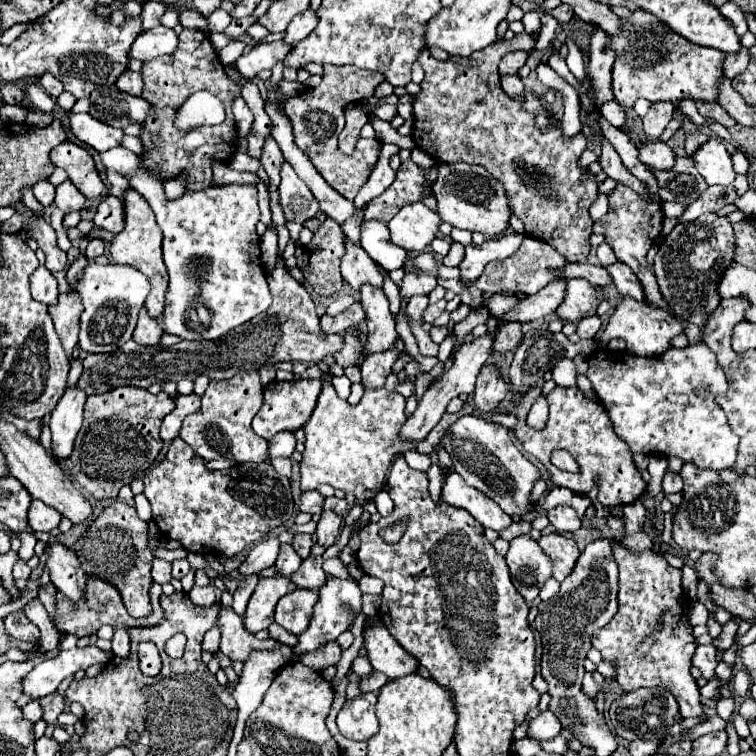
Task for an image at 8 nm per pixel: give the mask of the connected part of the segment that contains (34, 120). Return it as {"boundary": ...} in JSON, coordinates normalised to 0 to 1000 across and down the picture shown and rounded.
{"boundary":[[[38,147],[38,152],[36,152],[36,157],[33,157],[33,163],[36,165],[46,165],[46,168],[60,168],[60,165],[65,165],[70,160],[70,155],[65,152],[65,149],[57,149],[57,147]]]}

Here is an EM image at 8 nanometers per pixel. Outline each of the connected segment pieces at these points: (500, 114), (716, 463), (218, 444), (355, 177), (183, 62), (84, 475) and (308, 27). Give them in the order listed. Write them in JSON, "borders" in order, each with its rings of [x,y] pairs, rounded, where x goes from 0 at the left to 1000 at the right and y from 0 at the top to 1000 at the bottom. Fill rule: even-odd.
{"borders":[[[[689,44],[681,52],[668,54],[663,52],[655,60],[623,73],[623,75],[594,75],[594,81],[578,81],[570,75],[567,65],[557,65],[552,83],[562,94],[562,104],[557,110],[557,123],[546,131],[546,152],[549,152],[549,171],[546,184],[554,197],[570,205],[575,213],[586,216],[628,216],[639,218],[657,239],[665,239],[671,250],[671,263],[676,279],[694,295],[694,308],[726,321],[734,332],[745,335],[750,345],[769,348],[779,337],[779,311],[784,308],[784,290],[779,287],[779,274],[790,263],[790,239],[774,237],[771,224],[763,218],[763,210],[776,194],[776,184],[771,176],[763,176],[755,184],[745,184],[742,165],[729,168],[726,155],[729,149],[718,142],[718,134],[708,124],[694,120],[697,139],[689,142],[679,131],[673,131],[663,110],[657,110],[657,86],[676,67],[705,67],[710,57],[710,44]]],[[[906,430],[909,451],[911,456],[903,462],[885,462],[882,467],[872,472],[840,472],[829,464],[813,467],[803,462],[792,462],[782,467],[776,501],[782,504],[790,525],[803,541],[806,557],[811,562],[811,570],[819,581],[824,581],[837,599],[851,602],[882,602],[882,604],[898,604],[903,612],[917,612],[925,620],[959,620],[972,615],[978,578],[967,573],[967,562],[962,557],[962,549],[951,536],[946,536],[946,525],[951,520],[962,517],[962,499],[956,488],[951,488],[951,480],[946,478],[946,467],[925,451],[927,435],[919,430]]],[[[324,491],[298,504],[279,504],[269,520],[269,536],[261,546],[245,552],[239,581],[250,586],[269,607],[284,607],[284,594],[313,612],[345,612],[353,607],[353,583],[337,575],[332,557],[340,549],[348,528],[348,509],[340,491]]],[[[430,86],[430,99],[422,115],[406,118],[401,126],[382,128],[377,134],[377,149],[388,165],[388,179],[393,194],[414,213],[417,224],[425,229],[425,234],[448,253],[456,263],[470,263],[475,250],[485,242],[488,231],[493,229],[501,202],[504,202],[504,187],[501,184],[478,184],[470,194],[467,205],[456,205],[446,194],[446,181],[454,168],[454,144],[462,136],[472,136],[488,126],[493,126],[496,115],[509,104],[499,94],[475,91],[470,86]]],[[[242,38],[237,44],[237,62],[231,70],[226,73],[213,73],[202,81],[194,81],[189,94],[189,123],[187,128],[200,134],[202,144],[194,155],[194,160],[189,163],[189,176],[187,176],[187,187],[192,192],[192,202],[189,208],[189,218],[194,218],[197,224],[202,224],[208,231],[213,231],[216,237],[226,237],[237,229],[247,229],[250,231],[250,242],[247,242],[247,253],[263,253],[271,250],[276,245],[282,245],[279,237],[279,210],[287,208],[292,213],[300,213],[303,208],[311,205],[313,200],[313,181],[311,181],[311,157],[306,149],[306,134],[316,126],[316,115],[311,107],[306,107],[298,97],[298,89],[292,86],[287,67],[279,62],[279,54],[271,44],[266,41],[253,41],[253,38]],[[258,120],[279,120],[284,128],[290,128],[298,139],[298,160],[292,165],[284,168],[263,168],[263,171],[253,171],[253,173],[237,173],[229,168],[229,152],[231,144]]],[[[157,512],[147,520],[115,525],[110,565],[94,604],[86,610],[94,631],[123,660],[152,660],[157,647],[187,631],[210,602],[216,591],[210,565],[216,552],[226,546],[226,536],[231,536],[231,529],[216,517],[202,522],[194,515],[173,512]]],[[[406,12],[406,15],[396,17],[393,22],[388,22],[388,28],[380,36],[380,46],[377,46],[374,54],[380,54],[382,60],[393,60],[398,52],[403,52],[417,38],[417,33],[419,33],[417,17],[419,15]]]]}

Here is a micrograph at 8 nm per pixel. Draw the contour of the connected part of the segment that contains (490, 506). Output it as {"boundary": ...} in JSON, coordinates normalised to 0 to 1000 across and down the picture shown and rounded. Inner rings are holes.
{"boundary":[[[597,626],[591,631],[591,636],[586,639],[583,655],[594,668],[618,673],[639,697],[665,702],[671,700],[671,694],[679,692],[679,687],[671,679],[665,679],[665,673],[660,673],[655,663],[649,663],[628,644],[620,644],[612,636],[612,631],[607,631],[607,626]]]}

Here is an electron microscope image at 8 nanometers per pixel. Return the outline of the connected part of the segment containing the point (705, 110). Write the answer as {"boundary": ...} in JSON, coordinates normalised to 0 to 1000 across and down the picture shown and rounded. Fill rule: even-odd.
{"boundary":[[[921,134],[922,144],[930,155],[940,155],[948,163],[959,165],[959,168],[970,168],[975,160],[970,155],[964,155],[964,149],[951,139],[951,136],[935,136],[935,134]]]}

